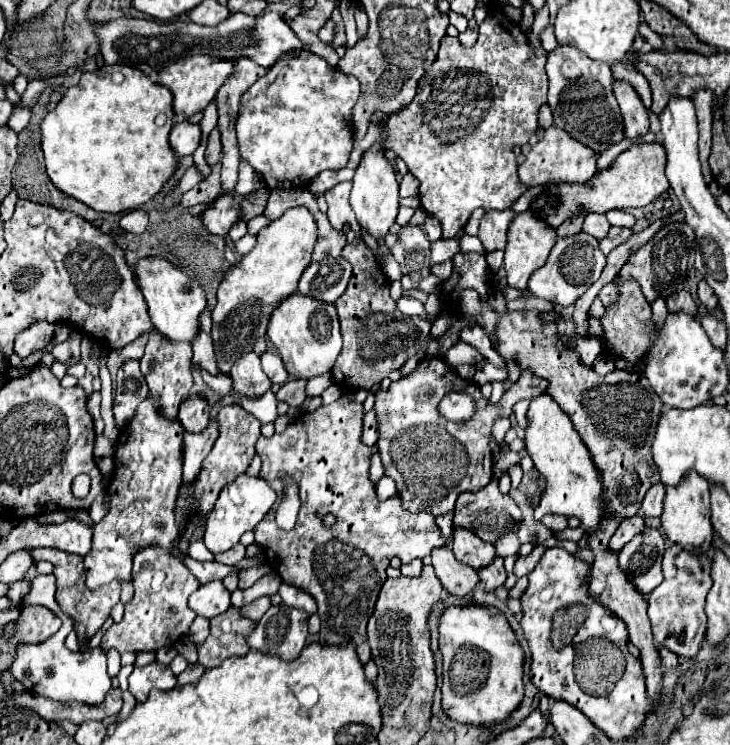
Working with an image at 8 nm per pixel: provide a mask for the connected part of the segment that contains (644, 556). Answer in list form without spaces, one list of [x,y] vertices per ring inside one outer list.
[[[644,528],[640,534],[636,534],[620,552],[618,552],[618,564],[620,568],[626,568],[628,580],[630,584],[634,584],[634,588],[642,594],[648,596],[662,580],[662,552],[664,552],[664,538],[660,536],[660,532],[656,528]]]

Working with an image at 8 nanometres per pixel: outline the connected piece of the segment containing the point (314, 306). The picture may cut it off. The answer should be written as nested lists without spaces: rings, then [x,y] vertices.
[[[298,292],[286,298],[274,310],[274,316],[268,324],[268,338],[278,348],[278,354],[284,360],[288,374],[292,378],[304,378],[304,380],[330,372],[342,348],[336,308],[332,304],[318,302],[310,296],[300,296]]]

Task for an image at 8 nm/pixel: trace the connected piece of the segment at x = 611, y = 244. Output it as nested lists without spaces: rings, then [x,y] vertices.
[[[612,226],[608,236],[604,240],[600,240],[600,250],[604,254],[610,254],[610,250],[614,250],[616,246],[620,246],[622,242],[626,242],[630,238],[632,230],[630,228],[620,228],[620,226]]]

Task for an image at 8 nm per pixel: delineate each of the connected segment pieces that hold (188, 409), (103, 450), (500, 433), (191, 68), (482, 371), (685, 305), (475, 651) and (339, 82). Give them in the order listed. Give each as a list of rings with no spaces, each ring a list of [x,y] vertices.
[[[190,396],[180,404],[180,414],[178,420],[186,432],[202,432],[202,428],[208,426],[210,406],[204,398],[200,396]]]
[[[98,436],[95,439],[94,444],[94,456],[95,458],[100,458],[104,456],[114,456],[115,454],[115,443],[108,442],[104,436]]]
[[[500,417],[492,427],[492,436],[494,437],[497,446],[505,444],[505,434],[510,429],[511,422],[508,418]]]
[[[194,54],[180,58],[174,64],[170,64],[168,68],[162,68],[160,84],[170,88],[172,96],[174,96],[174,112],[192,116],[194,112],[202,112],[214,100],[218,86],[222,86],[224,80],[232,76],[232,72],[234,72],[234,60],[222,60],[222,58],[214,58],[210,55]]]
[[[482,360],[476,365],[476,374],[472,381],[474,384],[481,386],[486,382],[500,381],[500,375],[501,377],[507,377],[507,368],[500,369],[492,363]]]
[[[680,290],[674,296],[666,298],[666,304],[668,304],[668,312],[670,314],[684,312],[684,314],[690,314],[690,316],[698,318],[698,306],[696,306],[696,302],[692,300],[692,296],[686,290]]]
[[[454,606],[446,608],[438,626],[440,650],[444,654],[442,670],[442,710],[444,714],[460,724],[468,726],[494,726],[510,718],[510,714],[522,704],[524,698],[524,650],[516,640],[508,620],[496,608],[484,606]]]
[[[288,52],[268,68],[268,72],[254,82],[242,96],[240,112],[236,120],[236,134],[240,156],[256,174],[260,174],[270,190],[280,188],[306,188],[312,178],[322,170],[346,168],[352,146],[352,108],[360,96],[360,82],[356,76],[348,76],[338,68],[332,68],[324,58],[312,52]]]

